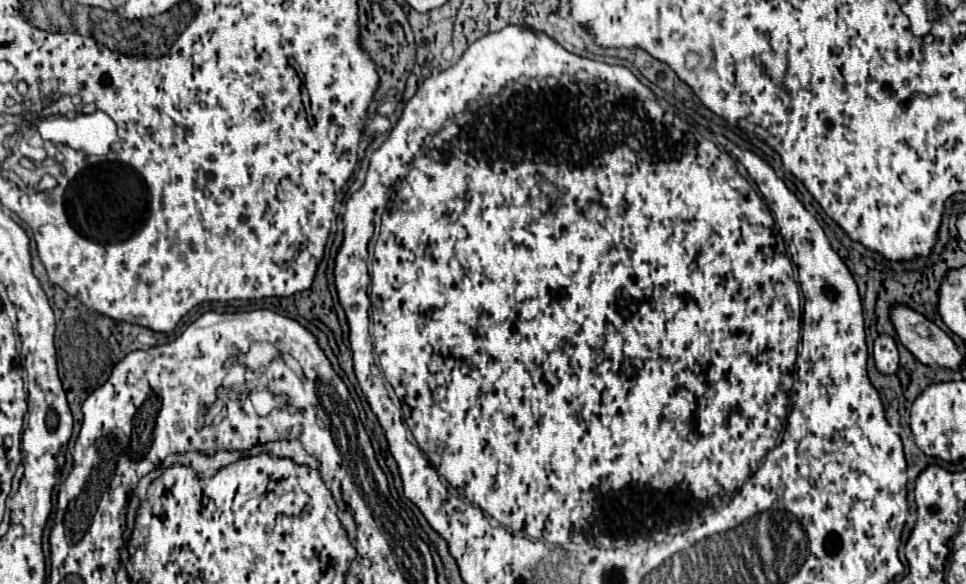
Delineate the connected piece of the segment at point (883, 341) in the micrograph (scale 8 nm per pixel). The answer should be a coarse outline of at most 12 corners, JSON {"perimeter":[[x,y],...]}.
{"perimeter":[[888,335],[874,341],[874,359],[880,373],[898,369],[896,341]]}

